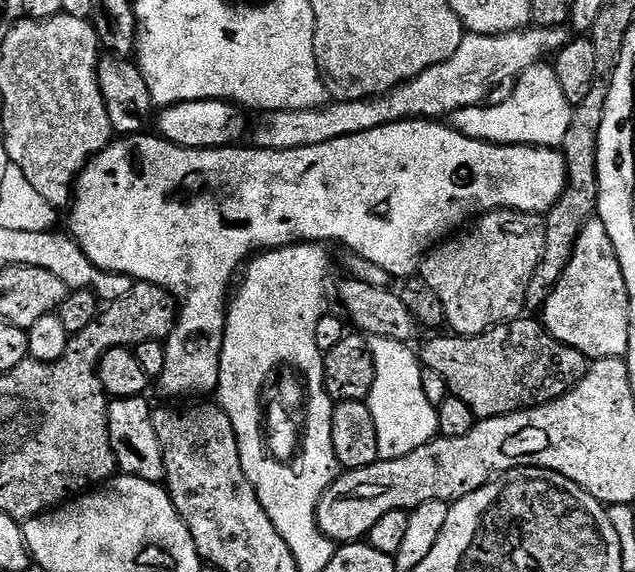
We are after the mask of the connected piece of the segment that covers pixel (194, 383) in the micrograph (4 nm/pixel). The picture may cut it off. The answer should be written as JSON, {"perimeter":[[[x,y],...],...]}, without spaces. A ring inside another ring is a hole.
{"perimeter":[[[420,118],[418,120],[401,120],[395,124],[381,125],[377,129],[365,130],[361,133],[349,134],[345,137],[339,137],[333,141],[321,142],[320,145],[305,145],[303,148],[293,149],[263,149],[254,146],[228,146],[226,148],[182,148],[176,144],[170,144],[158,134],[123,134],[118,138],[112,139],[111,143],[106,148],[100,150],[95,156],[91,157],[86,164],[83,165],[74,185],[73,199],[70,201],[69,209],[71,208],[71,228],[69,227],[69,235],[81,246],[81,250],[85,250],[85,254],[89,258],[89,262],[93,262],[93,266],[97,266],[106,272],[120,272],[131,277],[136,282],[144,284],[156,284],[170,292],[172,296],[180,301],[191,299],[195,303],[195,316],[180,315],[177,320],[177,334],[172,334],[167,337],[163,349],[165,350],[165,368],[161,370],[161,374],[157,377],[159,388],[167,396],[195,396],[191,398],[203,398],[206,392],[214,393],[219,386],[219,367],[221,366],[221,350],[223,349],[223,331],[227,329],[227,309],[229,307],[229,292],[227,296],[227,286],[231,282],[231,275],[240,268],[241,265],[248,259],[249,252],[254,253],[256,250],[272,250],[284,248],[287,245],[294,245],[300,242],[326,242],[325,240],[336,240],[339,244],[344,244],[351,252],[356,252],[363,260],[368,260],[375,268],[380,268],[383,272],[388,272],[391,276],[407,276],[410,272],[414,273],[418,269],[424,255],[431,251],[433,245],[440,238],[446,238],[456,231],[460,226],[466,225],[469,218],[478,217],[485,212],[493,212],[496,208],[514,208],[519,212],[530,212],[532,214],[545,214],[552,207],[557,196],[561,193],[563,186],[566,183],[566,168],[563,162],[562,151],[554,148],[536,148],[529,144],[490,144],[484,140],[474,140],[468,136],[462,136],[456,128],[448,126],[443,122],[436,122],[431,118]]]}

